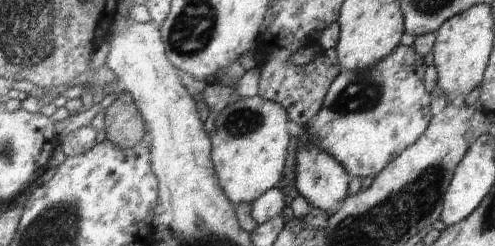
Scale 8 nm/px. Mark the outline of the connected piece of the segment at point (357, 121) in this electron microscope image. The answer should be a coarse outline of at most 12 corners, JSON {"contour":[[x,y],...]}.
{"contour":[[423,58],[341,69],[303,127],[351,177],[425,130]]}

